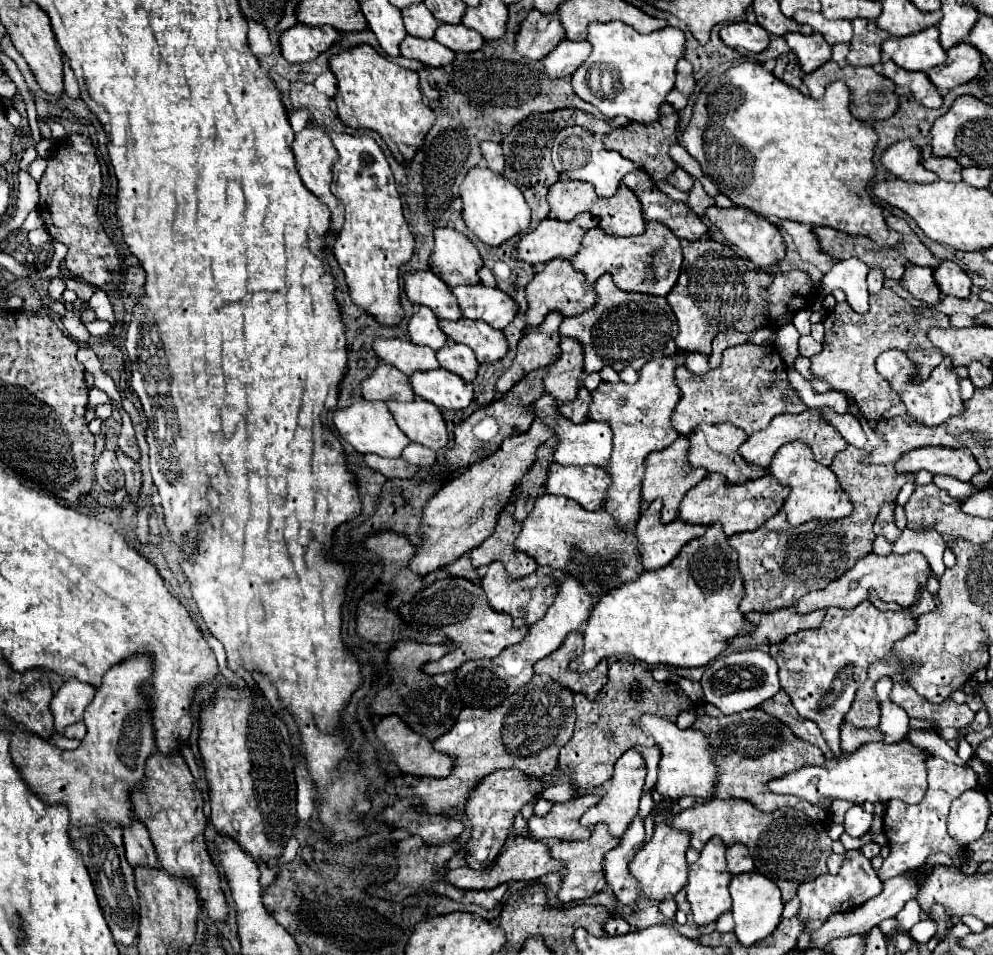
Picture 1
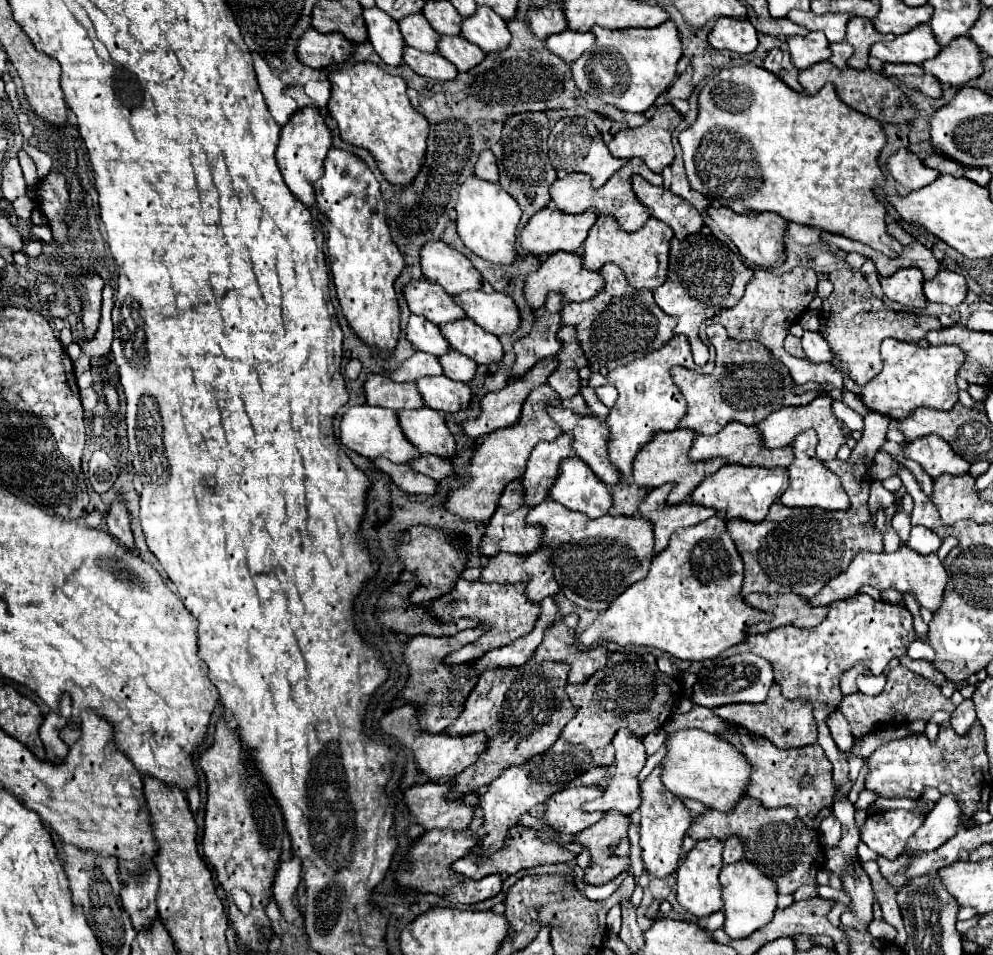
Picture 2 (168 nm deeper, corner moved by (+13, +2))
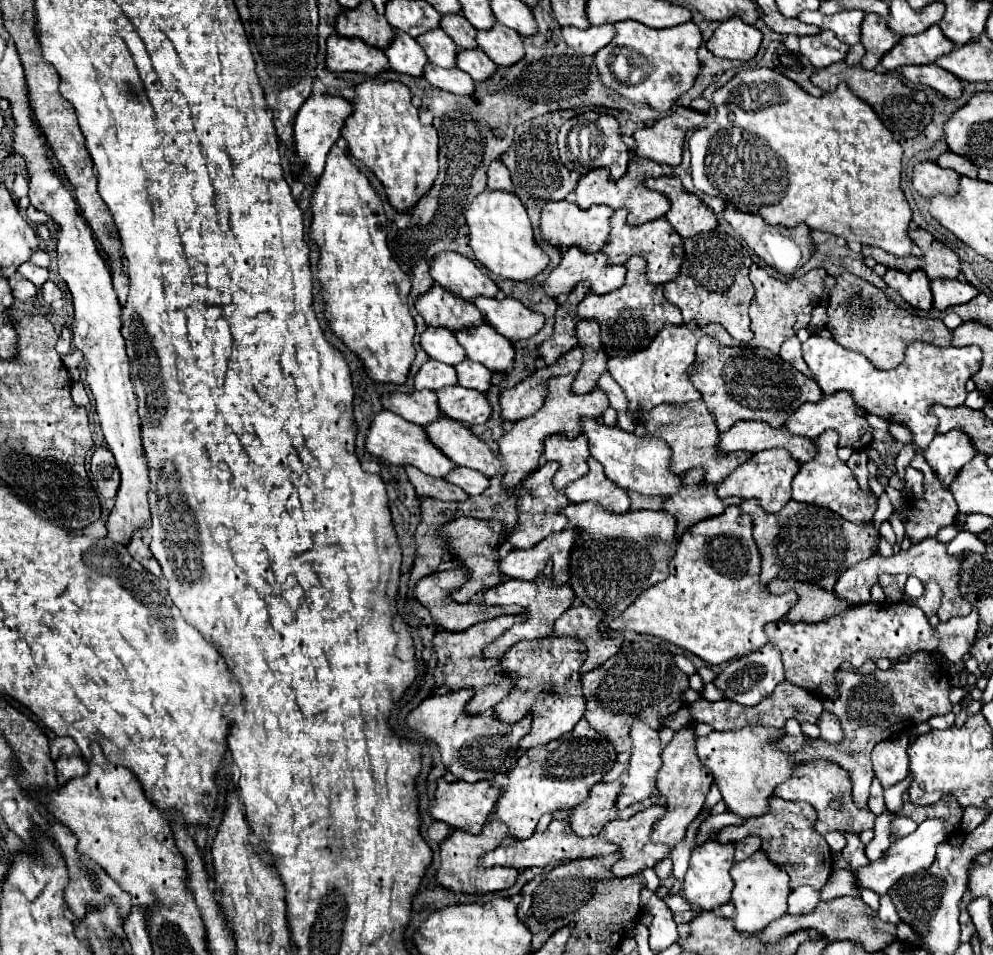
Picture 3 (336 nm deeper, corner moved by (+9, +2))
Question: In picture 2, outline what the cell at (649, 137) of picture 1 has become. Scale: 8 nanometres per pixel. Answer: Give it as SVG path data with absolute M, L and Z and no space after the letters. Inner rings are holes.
M661 105L661 107L655 109L653 117L647 119L645 125L641 125L637 129L623 129L623 131L615 133L611 139L607 139L605 141L607 149L615 157L625 157L625 159L639 157L647 163L647 167L653 173L661 173L667 165L671 165L671 161L675 157L675 151L673 151L673 145L671 145L671 133L679 125L679 121L681 121L681 115L673 109L673 105Z

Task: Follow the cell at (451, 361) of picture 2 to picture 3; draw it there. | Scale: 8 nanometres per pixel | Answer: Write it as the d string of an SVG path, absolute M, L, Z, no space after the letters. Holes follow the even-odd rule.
M469 359L461 361L459 365L455 365L457 377L459 377L459 385L467 387L467 389L477 389L481 393L487 393L491 387L491 375L489 369L479 365L479 363L471 363Z

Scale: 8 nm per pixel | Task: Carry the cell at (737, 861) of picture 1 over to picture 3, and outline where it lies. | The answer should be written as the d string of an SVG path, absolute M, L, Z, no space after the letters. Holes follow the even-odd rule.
M745 837L739 843L735 843L735 861L743 861L743 859L751 857L759 849L761 849L759 837Z

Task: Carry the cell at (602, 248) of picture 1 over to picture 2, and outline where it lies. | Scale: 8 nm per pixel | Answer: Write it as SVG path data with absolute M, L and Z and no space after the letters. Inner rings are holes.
M609 215L597 217L595 225L591 227L585 243L583 243L583 253L581 261L583 267L589 271L599 271L605 263L615 263L625 271L625 279L631 287L635 289L649 289L655 291L667 277L667 263L669 263L669 241L673 237L671 227L667 227L659 219L649 219L639 231L627 233L619 229L615 219Z

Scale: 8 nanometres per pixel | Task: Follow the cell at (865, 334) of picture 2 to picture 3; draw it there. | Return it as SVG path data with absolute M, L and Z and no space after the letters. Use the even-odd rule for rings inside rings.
M843 273L837 277L837 285L829 289L829 323L827 329L833 333L835 341L841 343L845 349L863 353L867 359L871 359L873 365L881 369L893 369L897 367L903 357L905 349L913 341L925 341L939 347L949 347L953 333L943 325L941 319L929 319L909 313L907 309L901 309L895 305L881 289L875 285L851 275Z

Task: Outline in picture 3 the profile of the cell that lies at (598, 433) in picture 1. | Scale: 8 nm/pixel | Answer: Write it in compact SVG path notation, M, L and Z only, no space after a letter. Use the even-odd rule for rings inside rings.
M595 419L583 421L583 433L589 439L591 457L595 457L603 465L605 475L619 487L659 497L675 495L683 487L683 477L671 471L671 449L667 447L667 443L663 443L663 439L637 437L635 433L627 433L619 427L607 427Z

